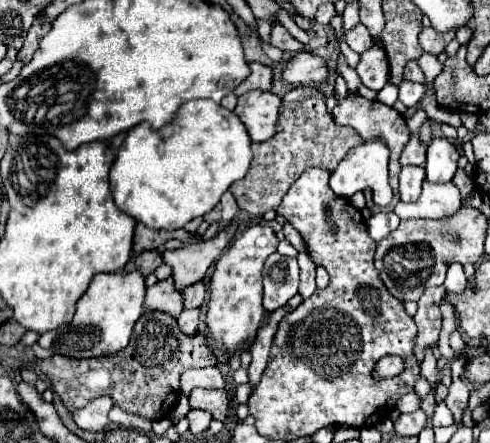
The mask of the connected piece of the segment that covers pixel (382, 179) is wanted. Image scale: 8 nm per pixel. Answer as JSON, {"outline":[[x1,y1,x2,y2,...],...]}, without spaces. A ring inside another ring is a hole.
{"outline":[[371,139,365,141,365,145,357,145,343,157,343,161,337,165,337,169,331,173,331,189,349,199,353,193,363,191,363,189,373,189,375,193,375,203,377,205,387,205,391,201,391,187,387,181,387,163,389,163,389,147,385,145,383,139]]}

